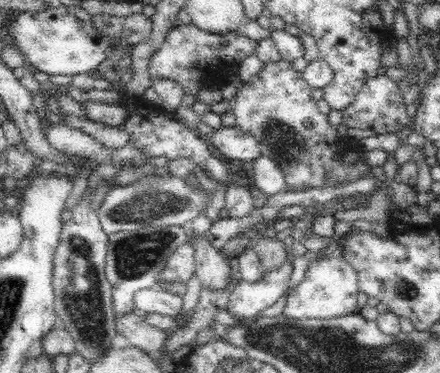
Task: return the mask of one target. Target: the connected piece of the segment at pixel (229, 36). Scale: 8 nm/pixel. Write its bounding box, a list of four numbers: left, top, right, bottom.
[149,26,256,95]

